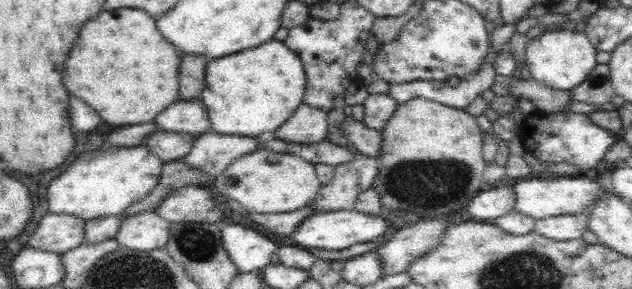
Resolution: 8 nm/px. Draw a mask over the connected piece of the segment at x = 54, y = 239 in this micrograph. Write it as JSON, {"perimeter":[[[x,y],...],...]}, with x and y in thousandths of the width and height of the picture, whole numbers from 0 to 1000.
{"perimeter":[[[73,740],[41,851],[89,879],[114,865],[131,844],[133,775],[134,761],[112,740]]]}

